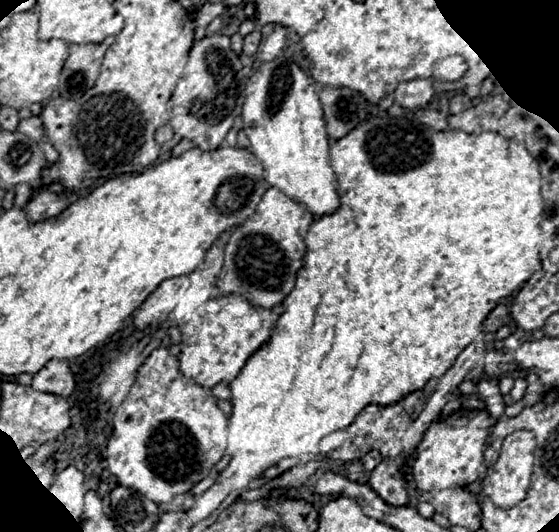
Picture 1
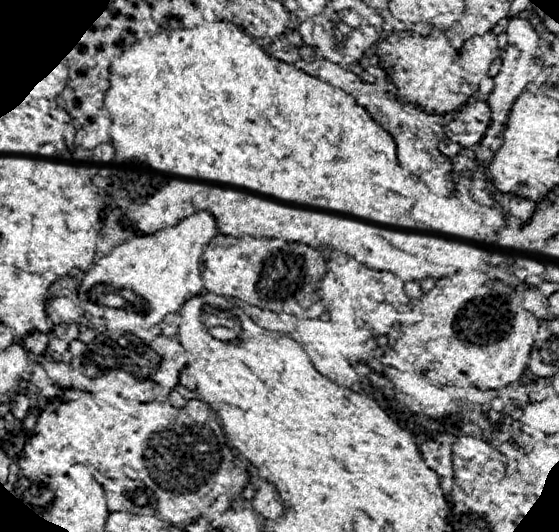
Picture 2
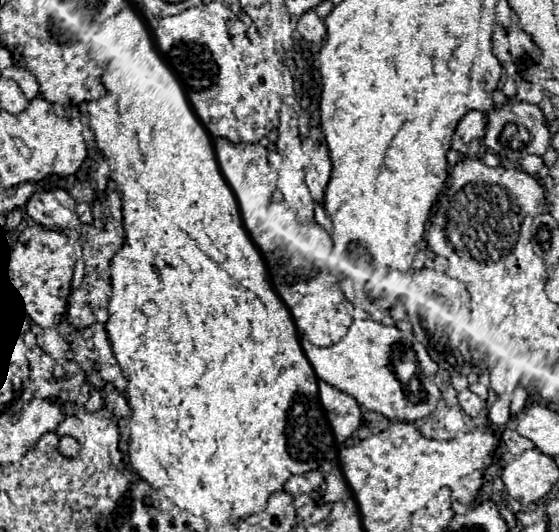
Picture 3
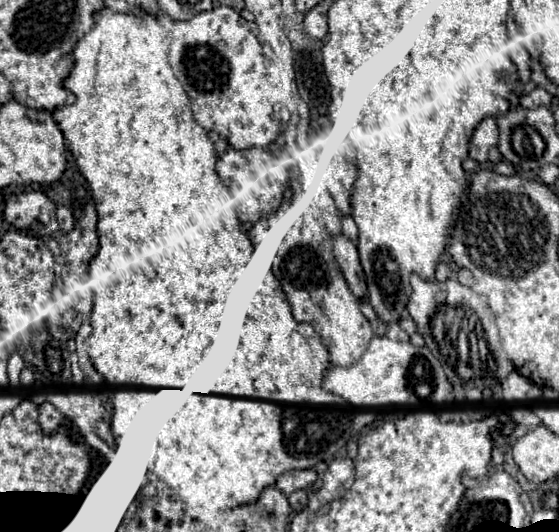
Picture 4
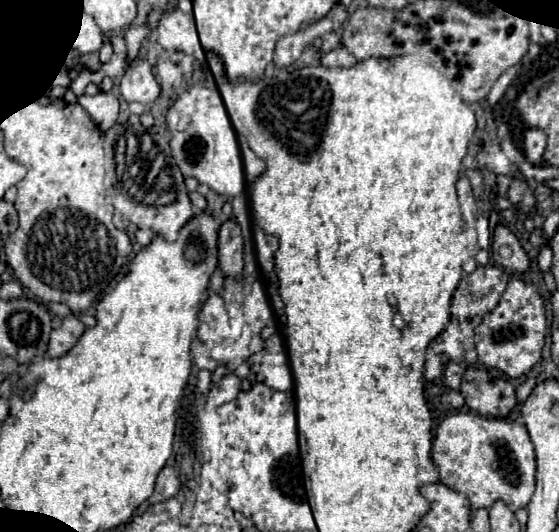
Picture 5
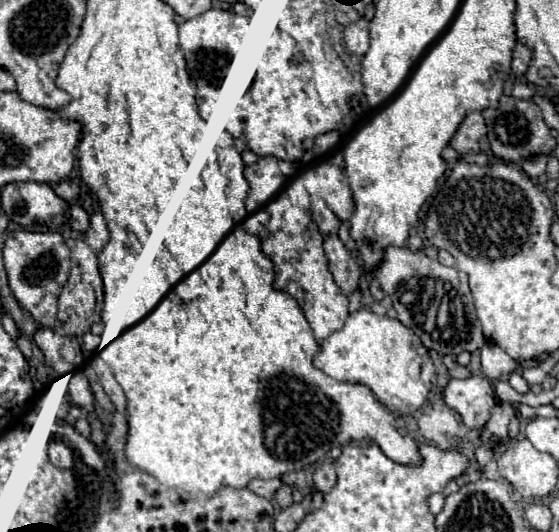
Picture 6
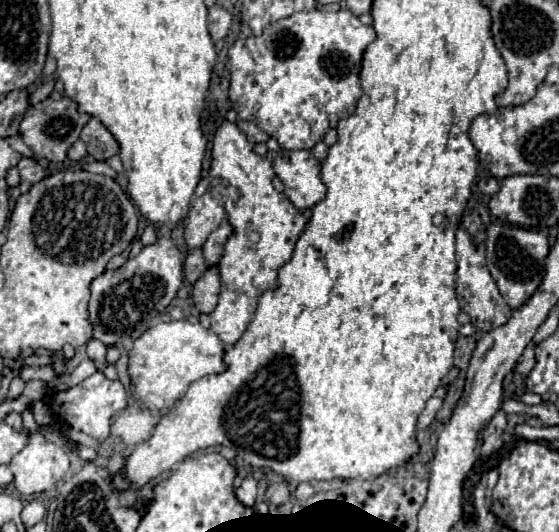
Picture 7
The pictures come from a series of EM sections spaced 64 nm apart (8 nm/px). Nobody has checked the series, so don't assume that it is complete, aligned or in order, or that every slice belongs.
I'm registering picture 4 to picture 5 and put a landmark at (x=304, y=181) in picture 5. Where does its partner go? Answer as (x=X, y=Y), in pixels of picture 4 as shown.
(x=285, y=380)

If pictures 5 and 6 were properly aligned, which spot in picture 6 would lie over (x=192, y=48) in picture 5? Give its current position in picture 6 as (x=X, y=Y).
(x=434, y=449)

